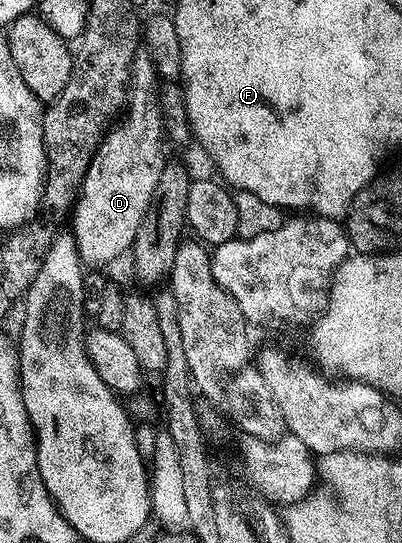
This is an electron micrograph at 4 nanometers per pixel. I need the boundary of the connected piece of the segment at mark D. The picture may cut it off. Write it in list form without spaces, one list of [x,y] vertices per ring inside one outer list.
[[[135,55],[127,107],[123,112],[125,117],[102,136],[85,177],[81,179],[81,187],[71,210],[71,231],[82,265],[109,264],[132,249],[135,234],[139,234],[139,222],[143,222],[143,214],[147,214],[147,205],[159,182],[159,174],[163,174],[163,166],[167,163],[165,119],[161,116],[161,101],[155,84],[153,88],[153,80],[153,61],[148,55]]]

